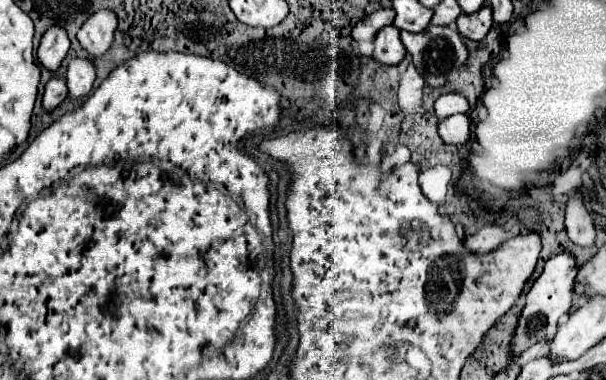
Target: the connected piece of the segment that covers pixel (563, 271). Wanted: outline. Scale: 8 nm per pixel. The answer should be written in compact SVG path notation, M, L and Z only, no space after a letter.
M561 252L561 254L547 260L543 274L535 280L533 288L529 290L527 304L519 316L519 326L517 326L517 332L513 338L513 348L511 348L513 356L519 356L523 350L531 348L537 342L545 342L555 334L559 318L565 316L571 308L573 286L575 286L575 276L577 276L575 266L577 266L577 262L571 252Z

